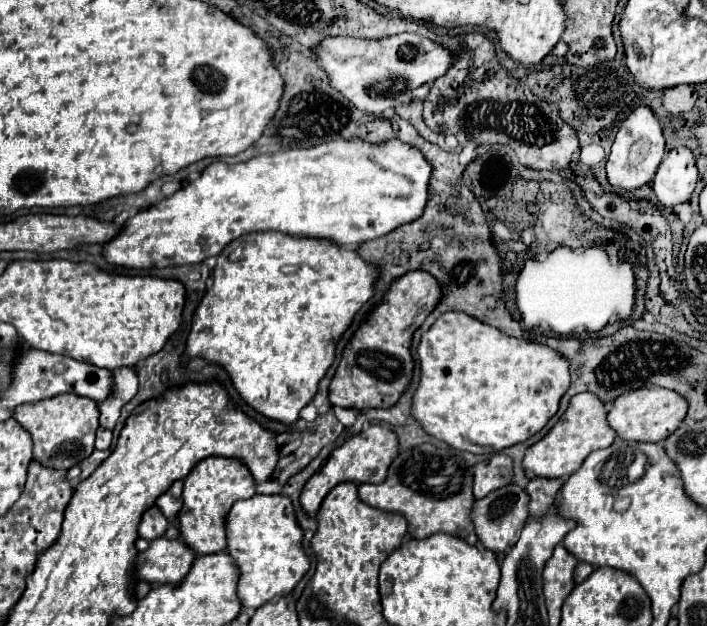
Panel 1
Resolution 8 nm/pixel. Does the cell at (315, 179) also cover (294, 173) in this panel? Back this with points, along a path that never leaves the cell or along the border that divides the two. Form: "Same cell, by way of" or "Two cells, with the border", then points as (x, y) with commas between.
Same cell, by way of (304, 182)

